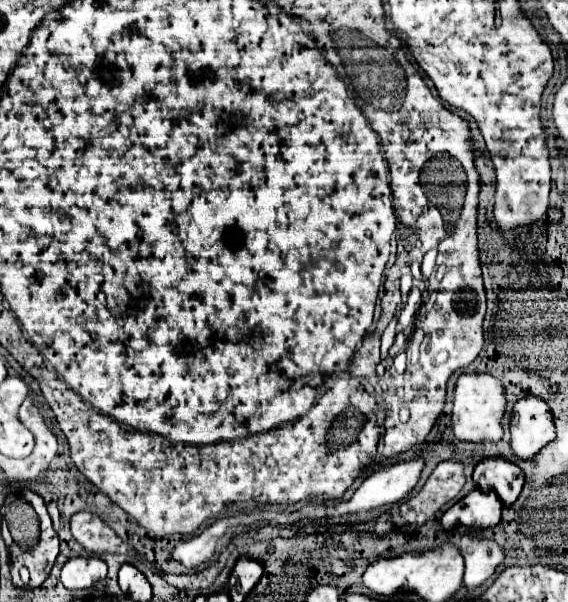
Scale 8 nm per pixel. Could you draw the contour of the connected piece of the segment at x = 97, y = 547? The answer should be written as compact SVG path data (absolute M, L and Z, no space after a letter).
M76 512L72 516L72 536L90 552L116 552L120 546L120 536L94 512Z

